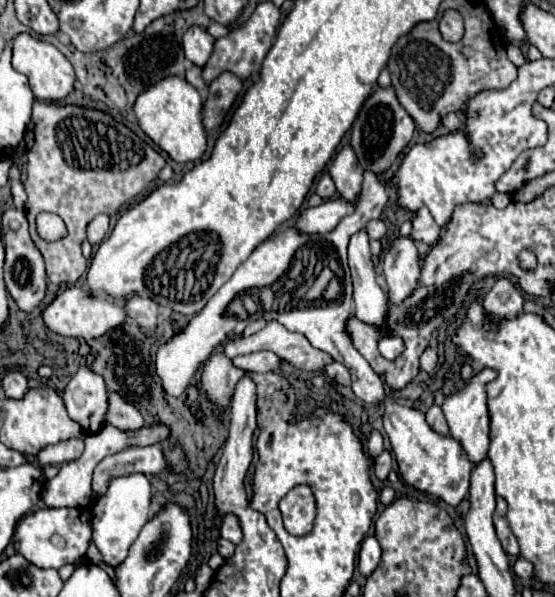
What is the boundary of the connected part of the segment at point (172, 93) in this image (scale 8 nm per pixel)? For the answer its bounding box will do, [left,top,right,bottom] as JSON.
[135,78,207,162]

